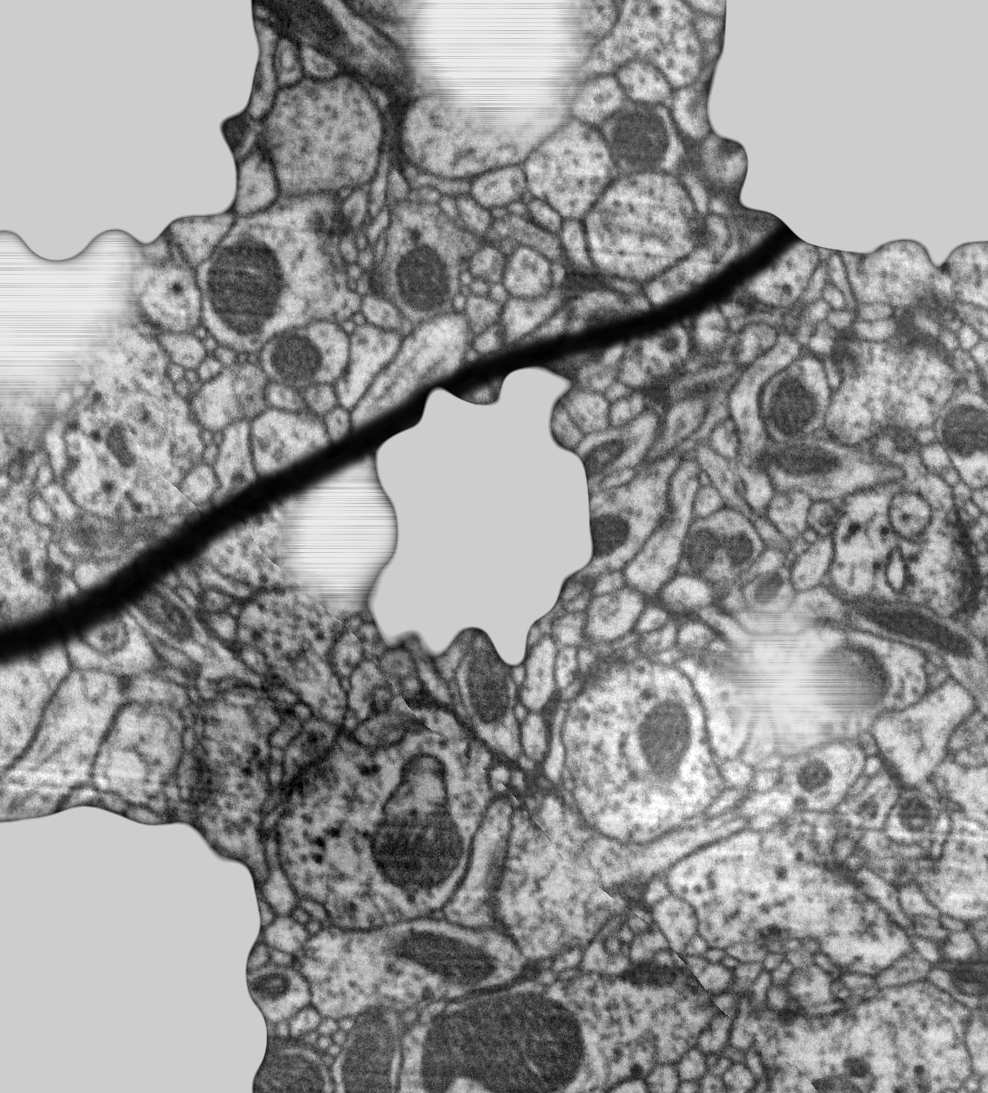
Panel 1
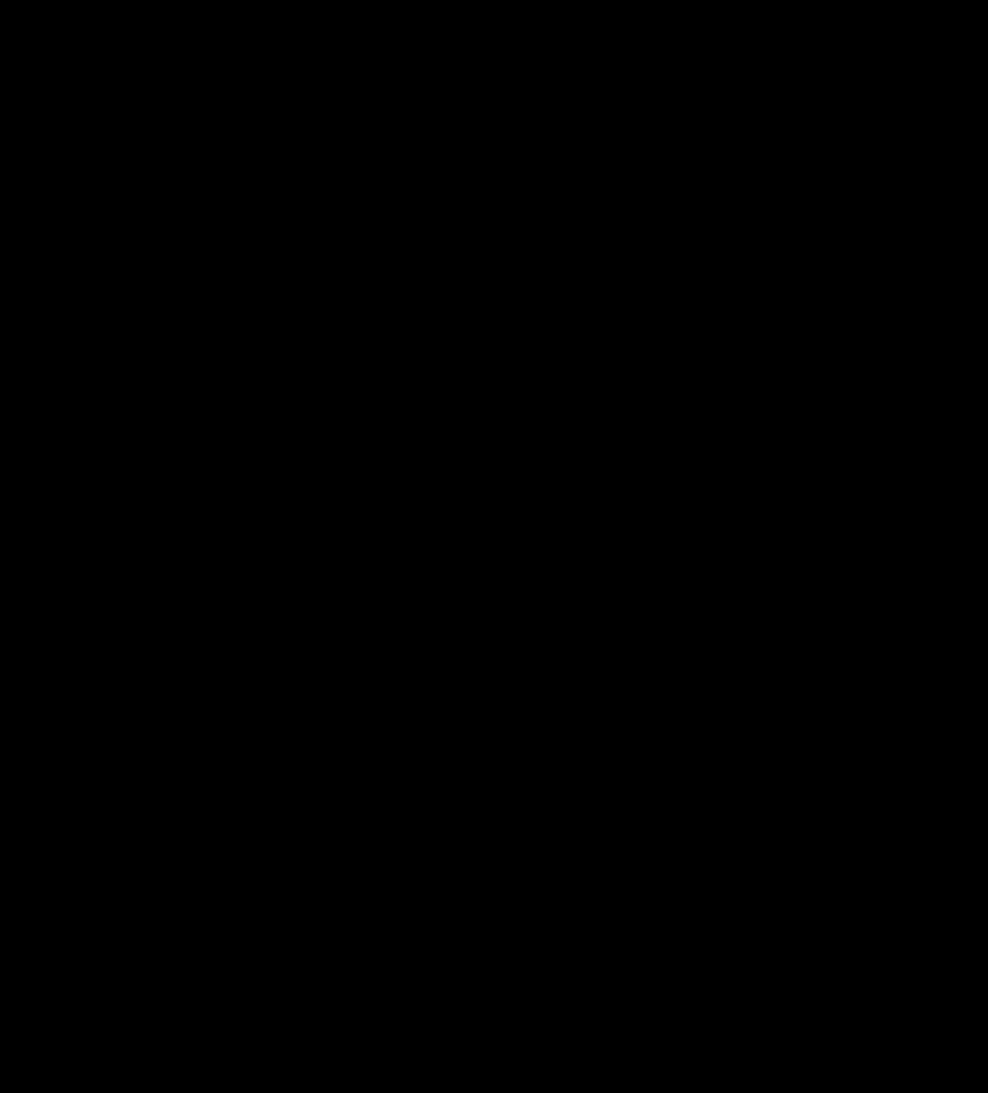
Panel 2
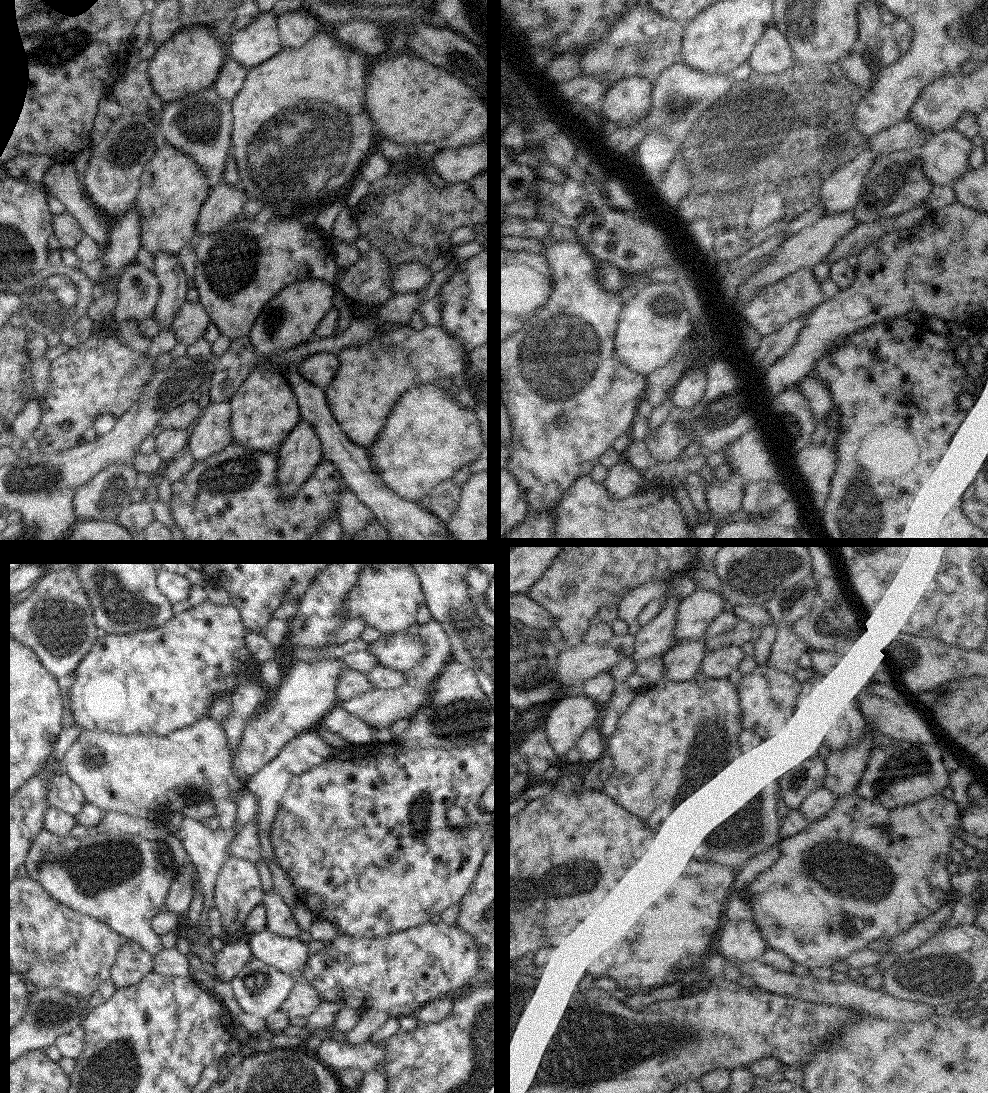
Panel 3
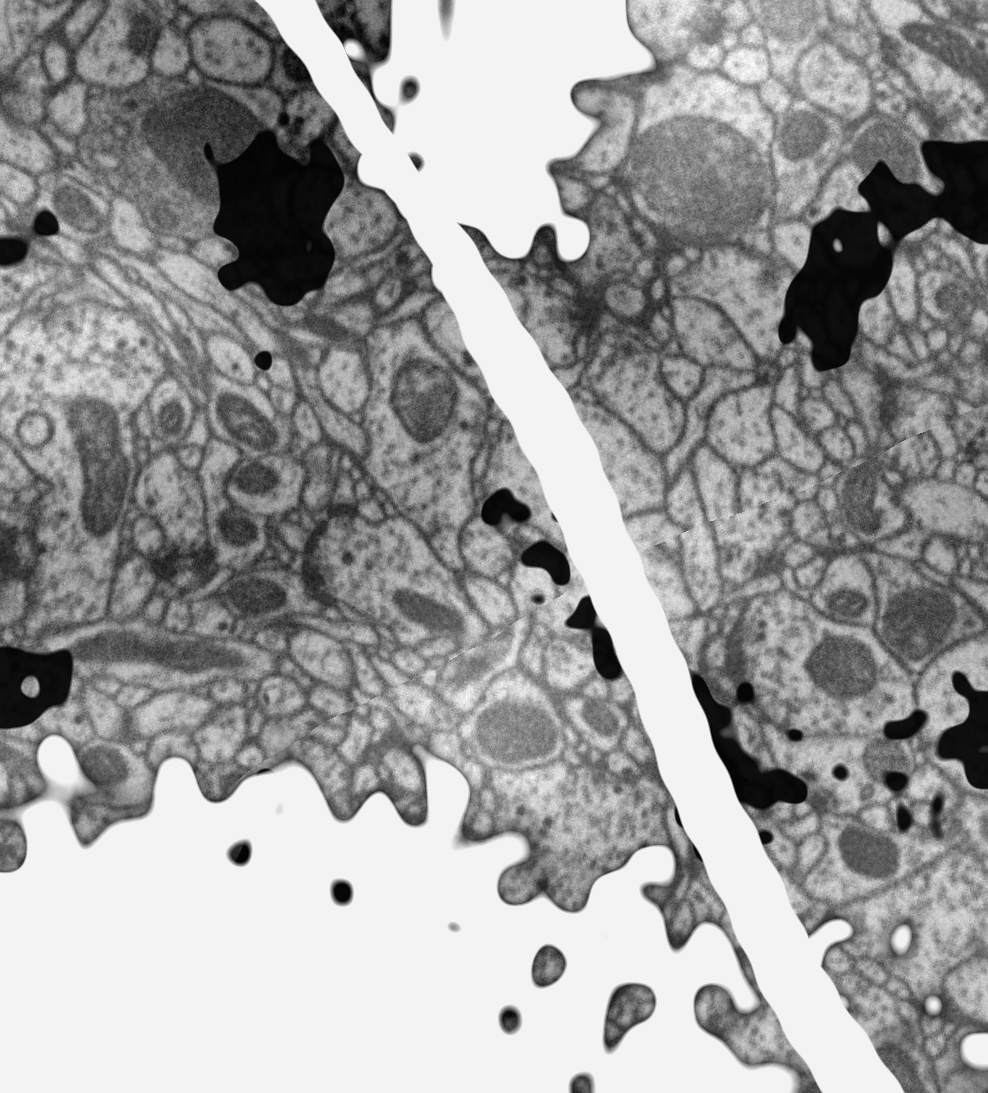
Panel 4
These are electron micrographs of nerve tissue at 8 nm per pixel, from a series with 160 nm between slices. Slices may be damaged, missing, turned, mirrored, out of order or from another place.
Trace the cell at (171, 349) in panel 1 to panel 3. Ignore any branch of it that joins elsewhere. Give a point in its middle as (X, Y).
(191, 324)

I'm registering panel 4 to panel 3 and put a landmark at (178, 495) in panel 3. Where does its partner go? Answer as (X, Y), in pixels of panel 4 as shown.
(799, 512)

